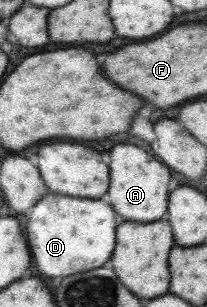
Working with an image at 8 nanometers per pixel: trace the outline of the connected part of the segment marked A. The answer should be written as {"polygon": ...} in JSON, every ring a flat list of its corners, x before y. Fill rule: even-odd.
{"polygon":[[128,143,114,145,110,149,110,159,110,185,100,199,108,203,124,221,158,221,166,213,166,185,170,179,170,169,156,161,152,155,148,155,144,149]]}

